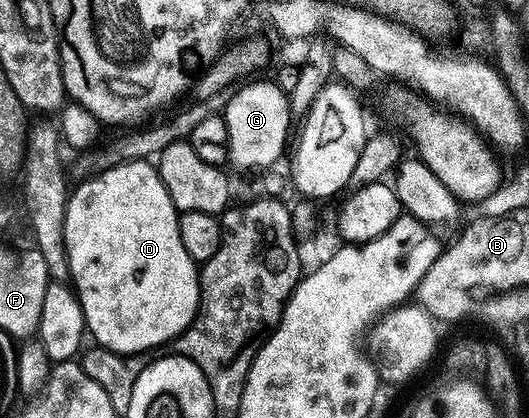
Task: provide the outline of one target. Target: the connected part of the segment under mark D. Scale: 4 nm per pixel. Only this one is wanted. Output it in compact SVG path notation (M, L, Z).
M148 159L115 165L72 189L65 214L71 287L85 315L88 335L94 336L100 347L122 354L145 354L148 348L176 341L197 316L201 303L199 268L179 238L178 215L167 186Z

